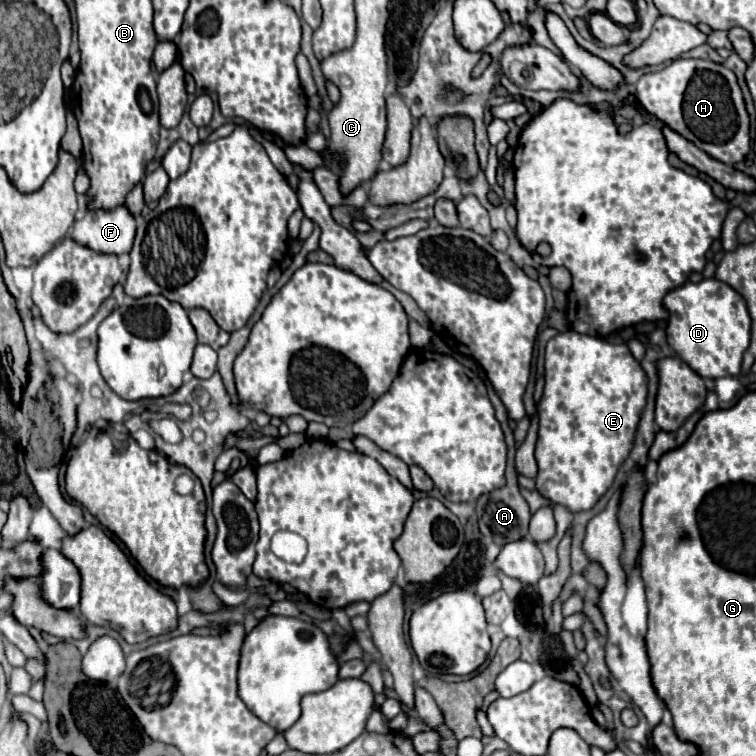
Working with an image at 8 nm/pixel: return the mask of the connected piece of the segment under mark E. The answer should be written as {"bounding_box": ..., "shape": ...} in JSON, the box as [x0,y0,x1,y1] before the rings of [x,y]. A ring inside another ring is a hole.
{"bounding_box":[536,330,648,512],"shape":[[[566,330],[546,344],[544,379],[544,394],[538,402],[536,490],[550,502],[566,506],[570,512],[584,512],[594,508],[606,494],[620,464],[632,450],[640,414],[646,406],[648,378],[626,344],[612,344],[602,338]]]}

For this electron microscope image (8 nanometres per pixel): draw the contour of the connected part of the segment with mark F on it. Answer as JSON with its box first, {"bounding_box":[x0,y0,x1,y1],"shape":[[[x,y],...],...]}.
{"bounding_box":[70,208,136,254],"shape":[[[128,208],[86,212],[80,222],[74,222],[70,238],[100,254],[124,254],[132,250],[136,220],[128,216]]]}

